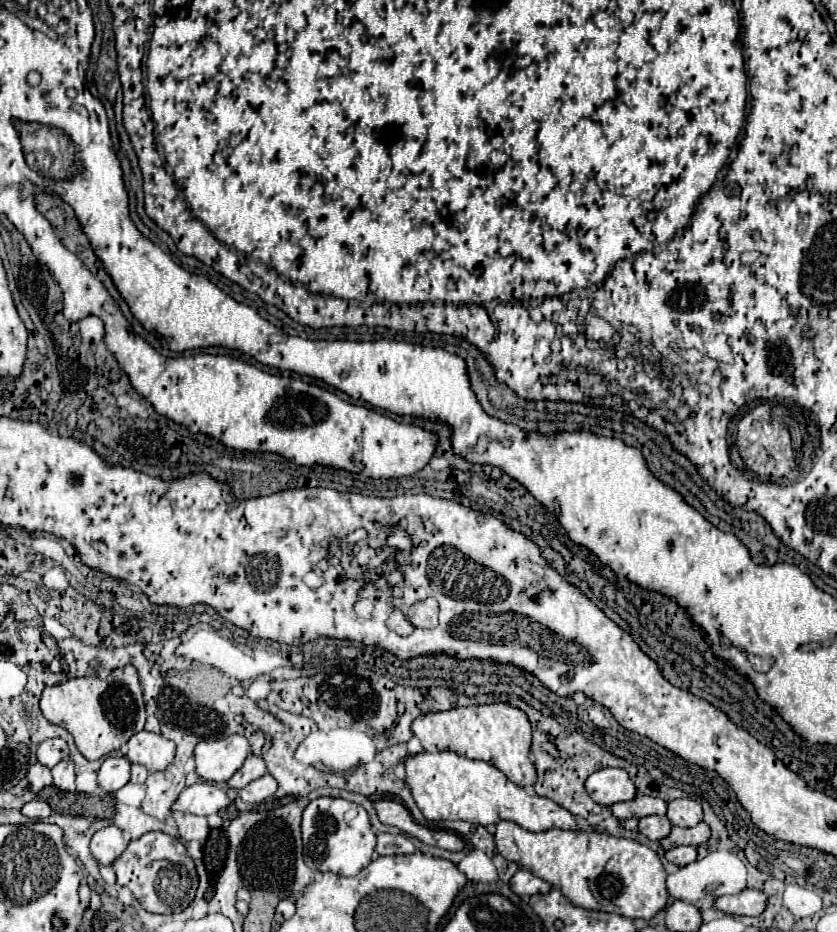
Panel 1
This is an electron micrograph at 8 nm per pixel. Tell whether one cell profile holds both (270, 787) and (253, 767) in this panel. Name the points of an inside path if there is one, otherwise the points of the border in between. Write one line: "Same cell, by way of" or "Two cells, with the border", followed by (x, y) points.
Two cells, with the border (240, 791), (250, 782), (261, 778), (267, 773)

